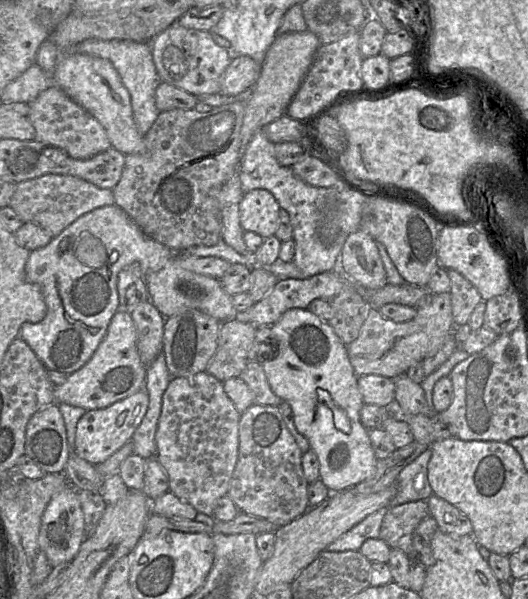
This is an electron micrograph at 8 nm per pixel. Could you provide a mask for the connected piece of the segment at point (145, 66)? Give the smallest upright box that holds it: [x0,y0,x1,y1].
[73,39,161,136]

